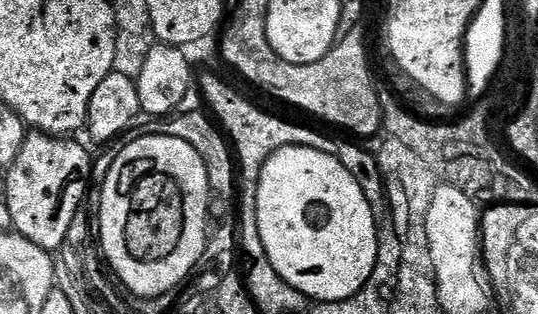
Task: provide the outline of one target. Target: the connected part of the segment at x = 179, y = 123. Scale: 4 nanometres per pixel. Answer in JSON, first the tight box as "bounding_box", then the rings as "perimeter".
{"bounding_box":[86,111,236,222],"perimeter":[[[203,111],[196,113],[188,113],[186,115],[178,114],[167,120],[154,121],[148,120],[146,124],[144,122],[136,124],[130,127],[121,137],[114,143],[111,143],[99,157],[95,157],[93,164],[91,165],[91,181],[90,189],[87,191],[86,196],[86,213],[88,212],[90,220],[96,222],[99,218],[100,212],[103,210],[103,186],[104,180],[107,179],[108,172],[111,171],[112,164],[116,162],[121,152],[124,152],[124,148],[128,144],[134,144],[136,140],[142,139],[144,136],[150,135],[168,135],[174,139],[183,139],[185,143],[192,145],[192,148],[199,152],[201,158],[205,162],[205,166],[208,168],[209,182],[211,189],[215,193],[222,193],[226,196],[230,195],[232,188],[236,186],[236,166],[232,164],[234,161],[229,143],[225,138],[225,135],[221,132],[221,129],[211,120],[211,117]]]}

